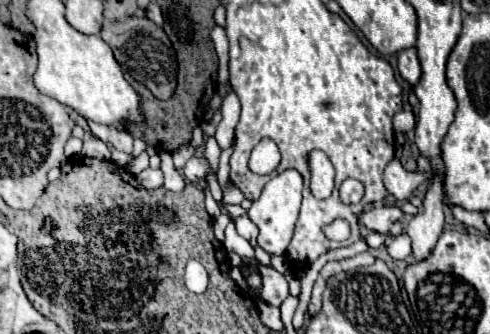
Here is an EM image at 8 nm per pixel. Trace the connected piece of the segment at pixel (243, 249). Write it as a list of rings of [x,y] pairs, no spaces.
[[[230,222],[226,227],[223,247],[225,250],[228,250],[228,252],[238,252],[240,256],[248,256],[248,258],[256,260],[254,248],[238,234],[234,222]]]

